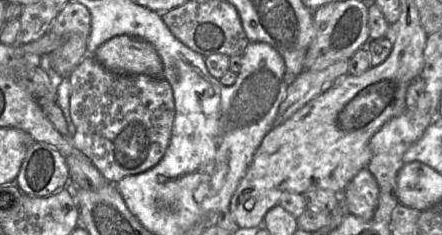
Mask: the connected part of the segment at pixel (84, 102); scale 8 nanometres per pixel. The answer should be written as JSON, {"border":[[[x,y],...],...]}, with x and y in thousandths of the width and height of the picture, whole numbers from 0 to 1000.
{"border":[[[201,230],[161,311],[156,345],[163,370],[158,494],[172,540],[158,596],[249,779],[328,732],[362,689],[382,617],[396,498],[391,387],[378,340],[326,315],[262,311]]]}

